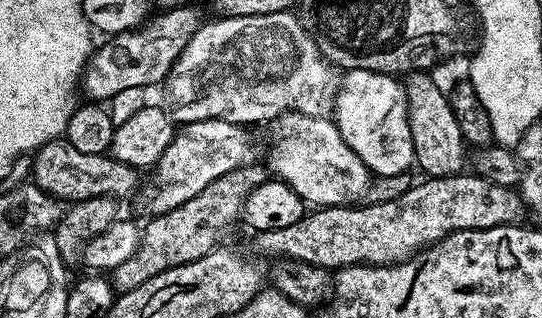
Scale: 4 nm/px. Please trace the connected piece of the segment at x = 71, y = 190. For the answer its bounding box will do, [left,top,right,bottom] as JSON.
[33,140,139,204]

